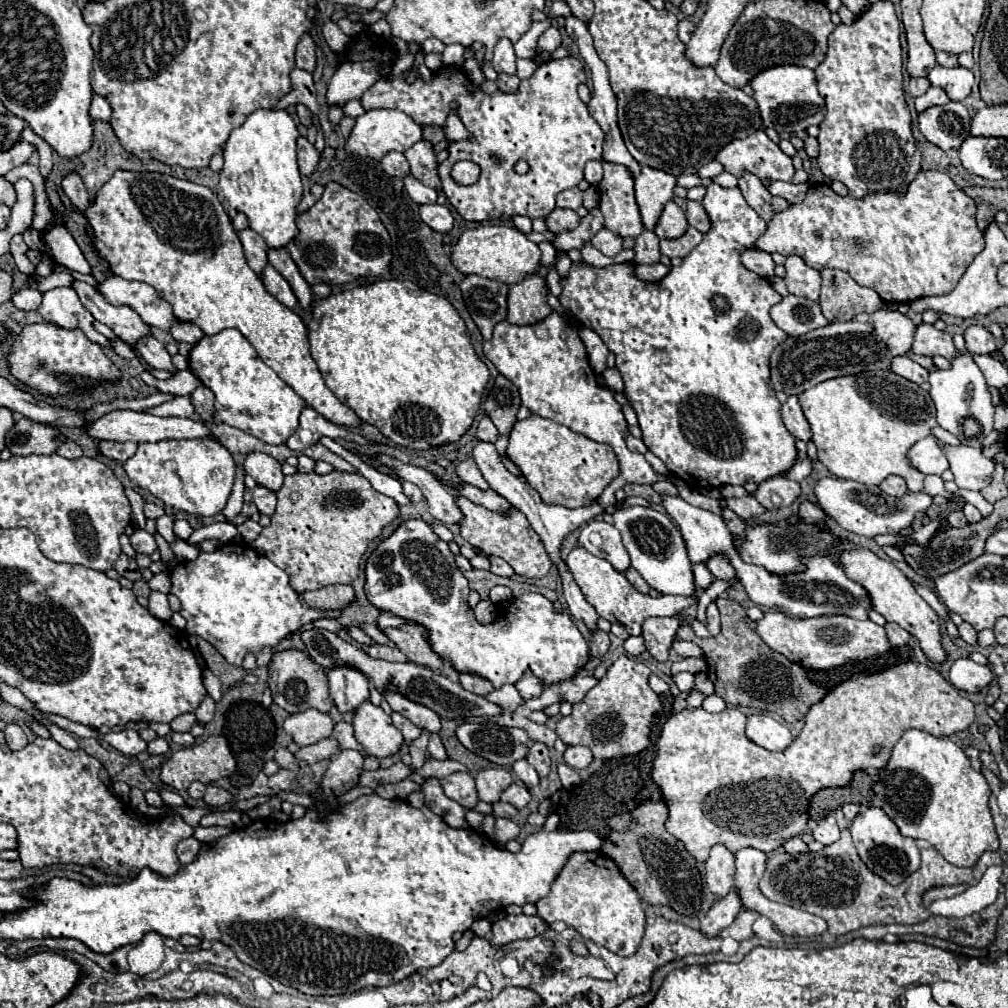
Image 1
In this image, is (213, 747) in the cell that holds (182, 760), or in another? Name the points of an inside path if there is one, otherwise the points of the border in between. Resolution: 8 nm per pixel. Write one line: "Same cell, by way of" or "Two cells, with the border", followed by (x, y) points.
Same cell, by way of (197, 758)

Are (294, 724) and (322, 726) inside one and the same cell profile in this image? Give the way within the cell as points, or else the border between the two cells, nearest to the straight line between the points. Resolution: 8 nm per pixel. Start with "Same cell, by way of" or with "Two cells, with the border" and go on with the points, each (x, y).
Same cell, by way of (308, 729)

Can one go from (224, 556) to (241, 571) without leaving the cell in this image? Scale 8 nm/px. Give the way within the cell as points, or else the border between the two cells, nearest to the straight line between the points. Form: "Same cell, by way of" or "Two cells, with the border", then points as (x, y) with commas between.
Same cell, by way of (231, 565)

